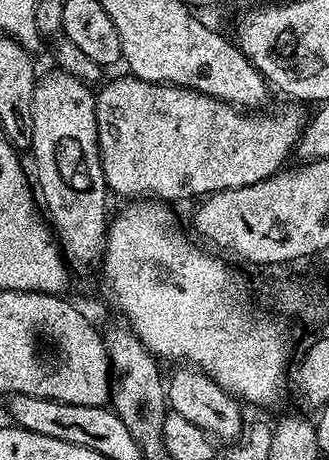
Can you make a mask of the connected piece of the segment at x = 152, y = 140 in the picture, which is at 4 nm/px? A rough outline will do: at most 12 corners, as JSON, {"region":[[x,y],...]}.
{"region":[[185,86],[99,87],[113,195],[171,203],[293,157],[296,104],[245,112]]}

